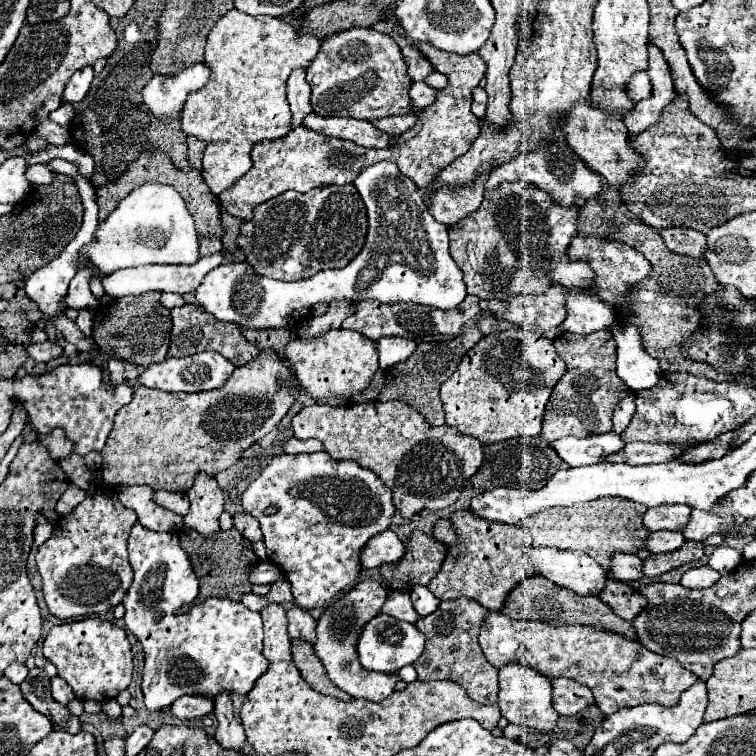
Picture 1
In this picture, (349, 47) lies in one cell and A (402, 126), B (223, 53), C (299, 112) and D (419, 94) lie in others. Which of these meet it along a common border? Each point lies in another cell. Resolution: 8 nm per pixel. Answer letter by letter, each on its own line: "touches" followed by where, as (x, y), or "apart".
A: touches (392, 115)
B: touches (316, 54)
C: touches (310, 90)
D: touches (410, 96)

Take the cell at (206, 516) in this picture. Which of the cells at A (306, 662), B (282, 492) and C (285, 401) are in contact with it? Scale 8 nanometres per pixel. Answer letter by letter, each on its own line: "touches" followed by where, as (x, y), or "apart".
A: apart
B: apart
C: touches (195, 477)

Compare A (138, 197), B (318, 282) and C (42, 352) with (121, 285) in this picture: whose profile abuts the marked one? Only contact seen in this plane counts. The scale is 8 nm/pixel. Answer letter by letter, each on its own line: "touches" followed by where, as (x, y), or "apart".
A: touches (150, 263)
B: touches (207, 273)
C: apart

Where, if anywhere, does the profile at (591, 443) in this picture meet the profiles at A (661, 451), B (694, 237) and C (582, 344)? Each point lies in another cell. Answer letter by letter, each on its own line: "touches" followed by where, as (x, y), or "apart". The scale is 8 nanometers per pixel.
A: touches (616, 452)
B: apart
C: touches (580, 437)

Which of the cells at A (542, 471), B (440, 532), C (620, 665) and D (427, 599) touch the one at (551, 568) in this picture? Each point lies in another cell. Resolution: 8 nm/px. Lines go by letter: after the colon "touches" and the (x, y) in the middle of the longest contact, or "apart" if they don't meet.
A: apart
B: apart
C: apart
D: apart

